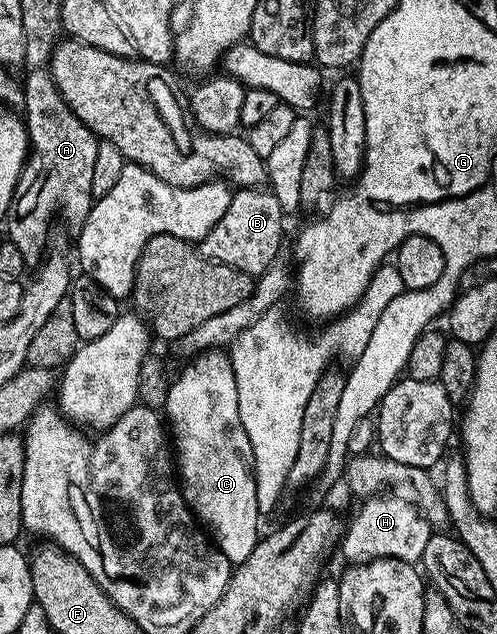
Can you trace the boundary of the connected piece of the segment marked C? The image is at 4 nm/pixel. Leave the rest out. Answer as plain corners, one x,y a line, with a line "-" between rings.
219,348
196,353
186,364
188,366
180,372
179,378
177,374
172,381
165,407
165,418
169,423
170,437
173,439
173,450
177,455
177,478
181,483
187,507
205,527
215,547
232,564
238,564
249,560
249,552
253,552
253,548
259,543
261,503
257,500
253,448
249,444
249,436
245,436
245,428
241,424
241,412
237,408
237,380
233,376
230,357

